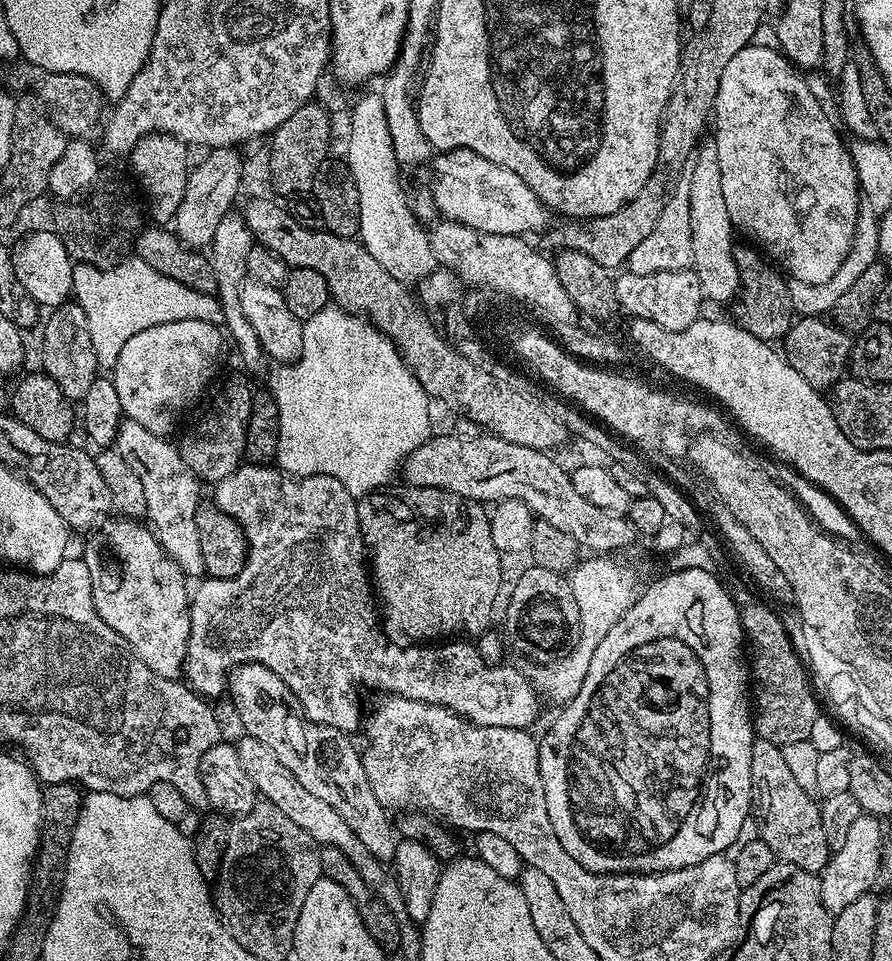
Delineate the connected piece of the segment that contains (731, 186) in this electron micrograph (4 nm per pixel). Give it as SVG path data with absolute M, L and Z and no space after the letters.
M753 42L747 44L742 50L738 50L738 54L734 54L734 58L730 58L726 70L722 70L722 82L718 82L718 94L714 109L714 128L716 124L714 141L717 144L719 165L722 170L723 197L726 198L732 227L741 233L744 231L750 239L757 240L757 242L752 242L763 249L767 259L773 265L779 266L792 280L798 282L806 282L807 284L830 282L830 278L834 278L834 274L838 274L838 266L842 266L850 246L856 241L856 223L858 222L862 197L855 163L851 158L849 145L846 140L840 137L841 129L836 124L837 129L832 125L831 118L824 113L824 108L820 105L819 98L812 93L811 86L800 77L803 75L798 71L796 65L775 47L772 47L773 49L767 48L766 45L760 43Z

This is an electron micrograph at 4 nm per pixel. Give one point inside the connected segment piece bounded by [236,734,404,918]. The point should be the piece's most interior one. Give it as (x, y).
(273, 782)

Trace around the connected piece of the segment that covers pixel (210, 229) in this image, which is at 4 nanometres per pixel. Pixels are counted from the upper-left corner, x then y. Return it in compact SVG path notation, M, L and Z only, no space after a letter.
M235 147L213 148L200 165L193 167L188 173L182 204L174 219L174 231L182 243L189 248L204 250L209 247L214 238L214 230L218 222L227 212L233 209L236 195L241 195L240 179L242 178L241 153Z

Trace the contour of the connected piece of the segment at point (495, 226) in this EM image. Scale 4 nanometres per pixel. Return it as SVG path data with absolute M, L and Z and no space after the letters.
M465 148L433 155L431 166L430 195L443 219L486 234L520 237L527 237L528 232L543 233L549 227L550 210L540 201L538 194L514 174L514 170L506 170L506 166L498 166L490 162L490 158L482 158Z

